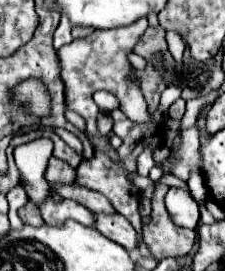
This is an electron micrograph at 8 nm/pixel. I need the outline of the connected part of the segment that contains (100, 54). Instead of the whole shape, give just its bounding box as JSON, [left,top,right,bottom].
[57,19,147,137]

